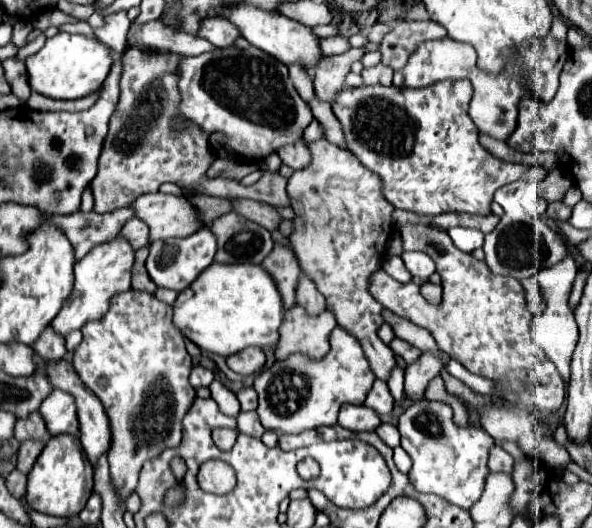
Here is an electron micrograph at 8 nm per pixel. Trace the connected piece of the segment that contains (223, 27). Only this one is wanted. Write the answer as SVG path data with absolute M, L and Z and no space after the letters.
M206 18L200 22L198 36L208 40L210 44L214 44L216 48L226 48L226 46L234 44L234 40L240 36L240 32L234 24L230 24L224 18Z

